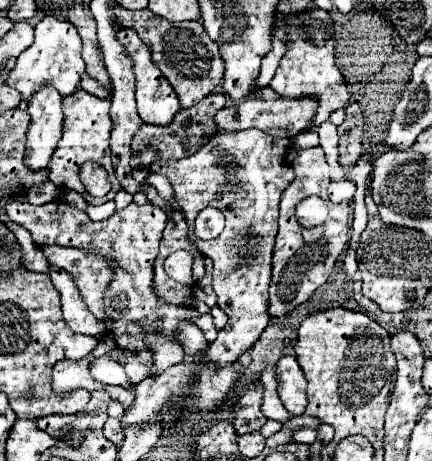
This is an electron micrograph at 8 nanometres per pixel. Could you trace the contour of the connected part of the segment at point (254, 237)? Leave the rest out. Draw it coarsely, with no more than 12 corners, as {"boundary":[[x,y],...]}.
{"boundary":[[215,135],[151,165],[213,261],[225,329],[195,357],[235,363],[271,321],[267,289],[289,139]]}

